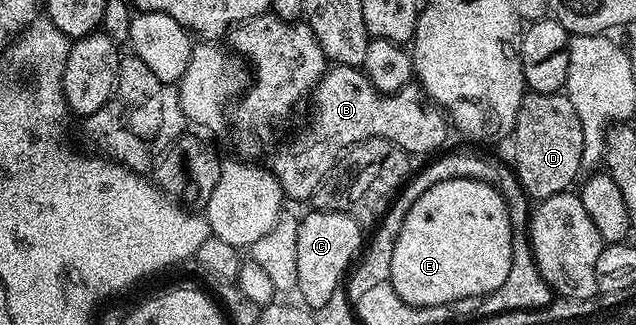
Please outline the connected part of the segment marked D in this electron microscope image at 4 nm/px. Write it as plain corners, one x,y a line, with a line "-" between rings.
526,92
523,101
520,103
520,111
517,114
516,125
512,134
513,145
513,168
517,173
517,179
524,188
526,194
534,200
540,201
547,196
553,196
568,190
571,183
576,179
579,169
583,164
583,129
579,115
571,104
568,95
557,92
555,94
539,94
537,92

